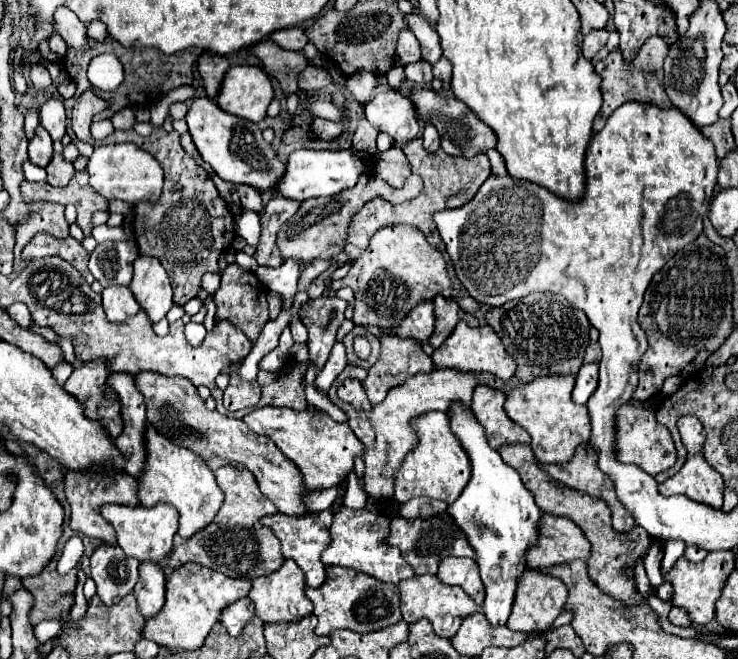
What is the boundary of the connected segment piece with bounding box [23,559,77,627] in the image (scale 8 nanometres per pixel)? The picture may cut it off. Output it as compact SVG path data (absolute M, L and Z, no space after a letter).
M57 559L51 561L35 579L23 579L23 587L33 595L33 607L29 611L29 621L35 627L43 619L69 619L69 609L73 607L73 591L77 585L77 571L69 571L65 575L57 573Z

